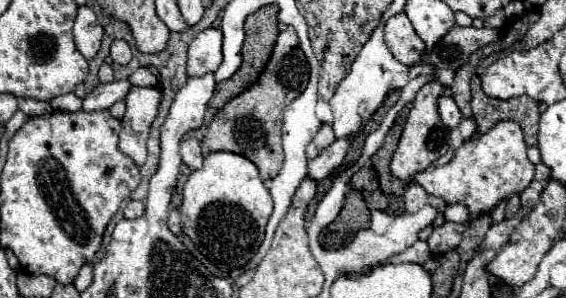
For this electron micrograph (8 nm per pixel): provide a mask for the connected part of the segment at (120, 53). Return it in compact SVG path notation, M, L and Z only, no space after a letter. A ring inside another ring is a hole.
M113 41L111 59L115 65L127 65L131 61L131 49L125 41Z

